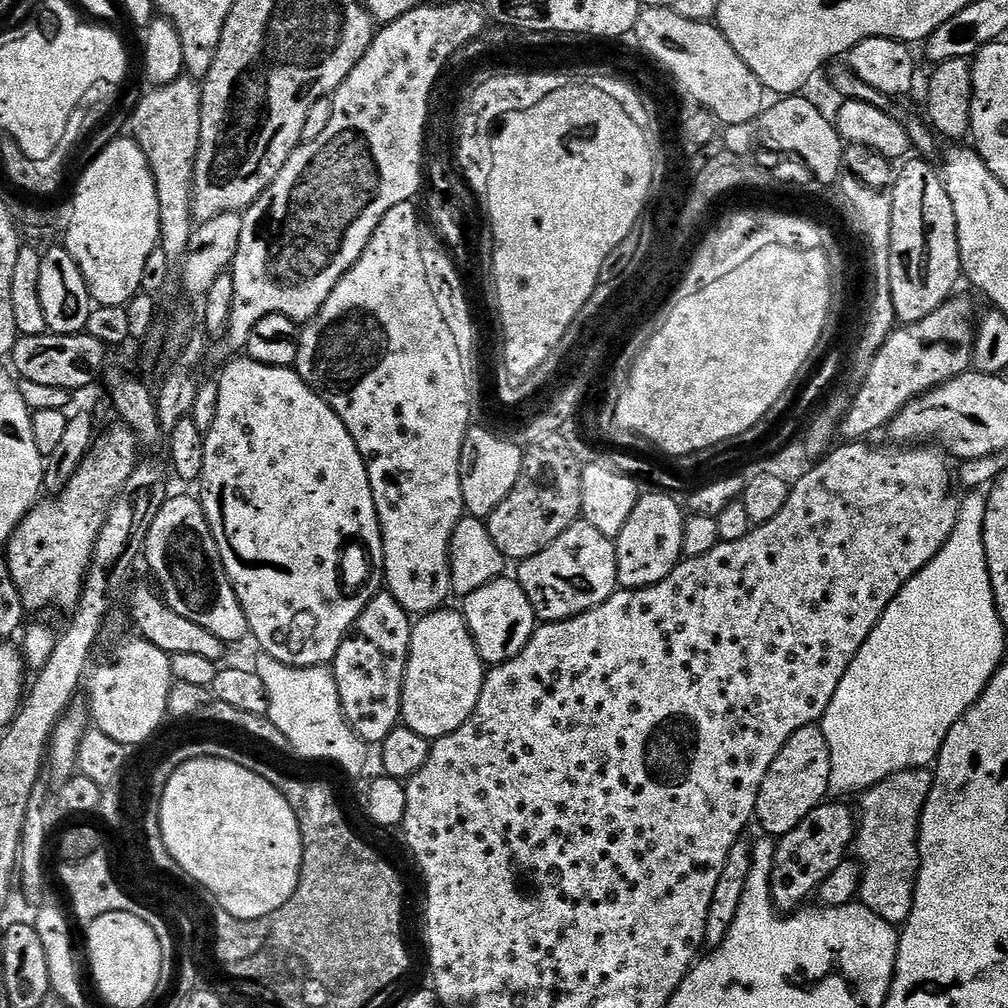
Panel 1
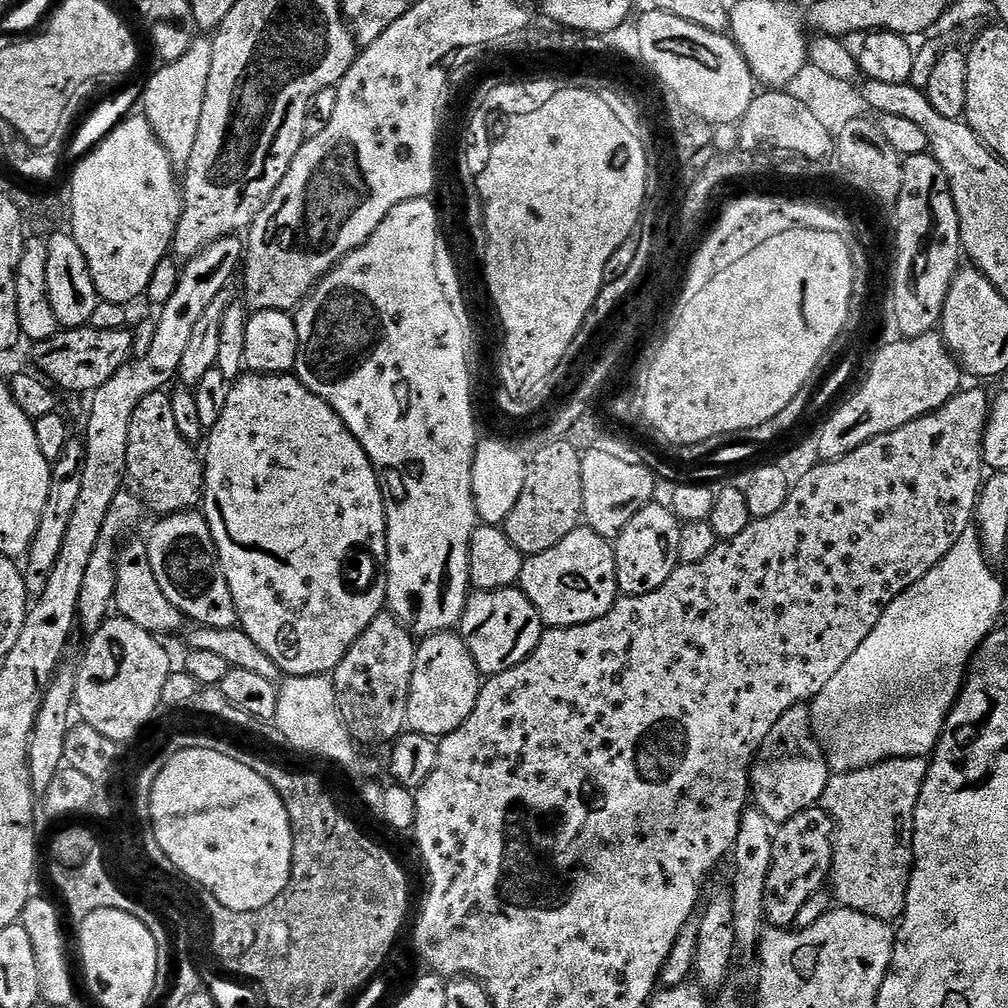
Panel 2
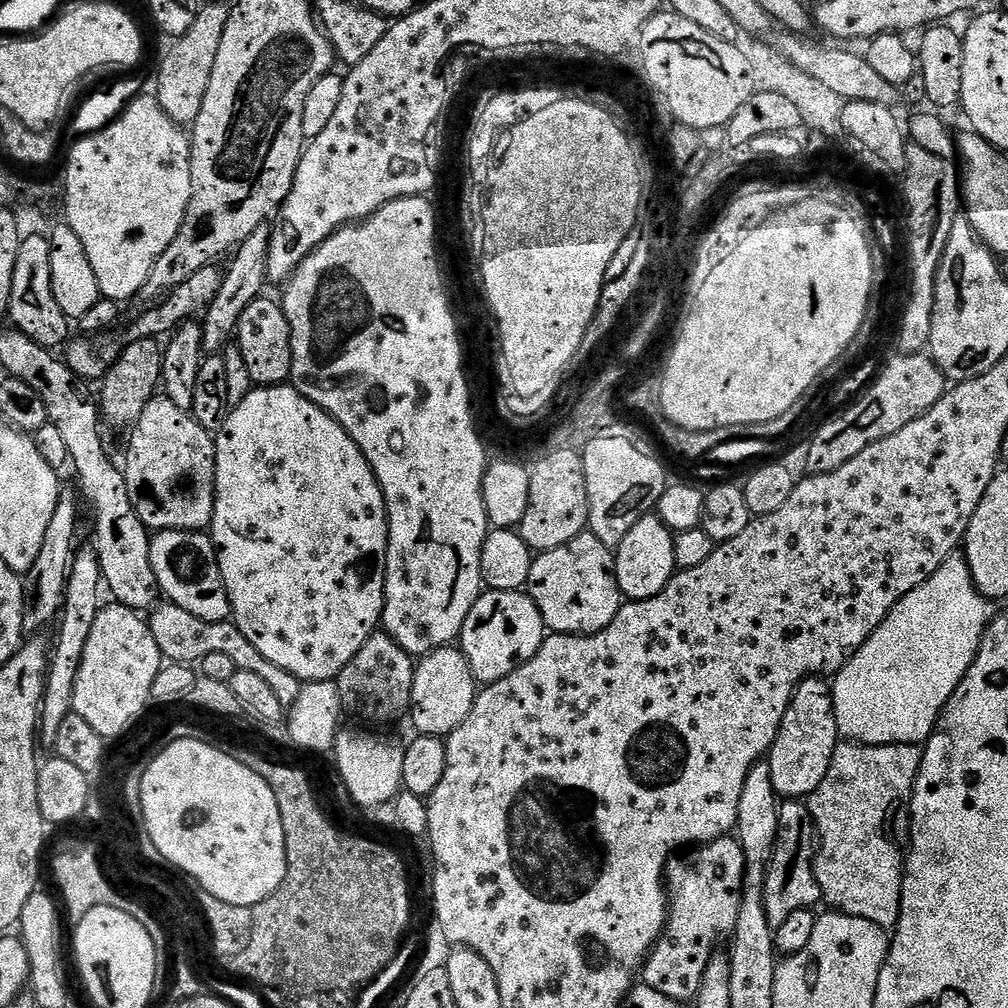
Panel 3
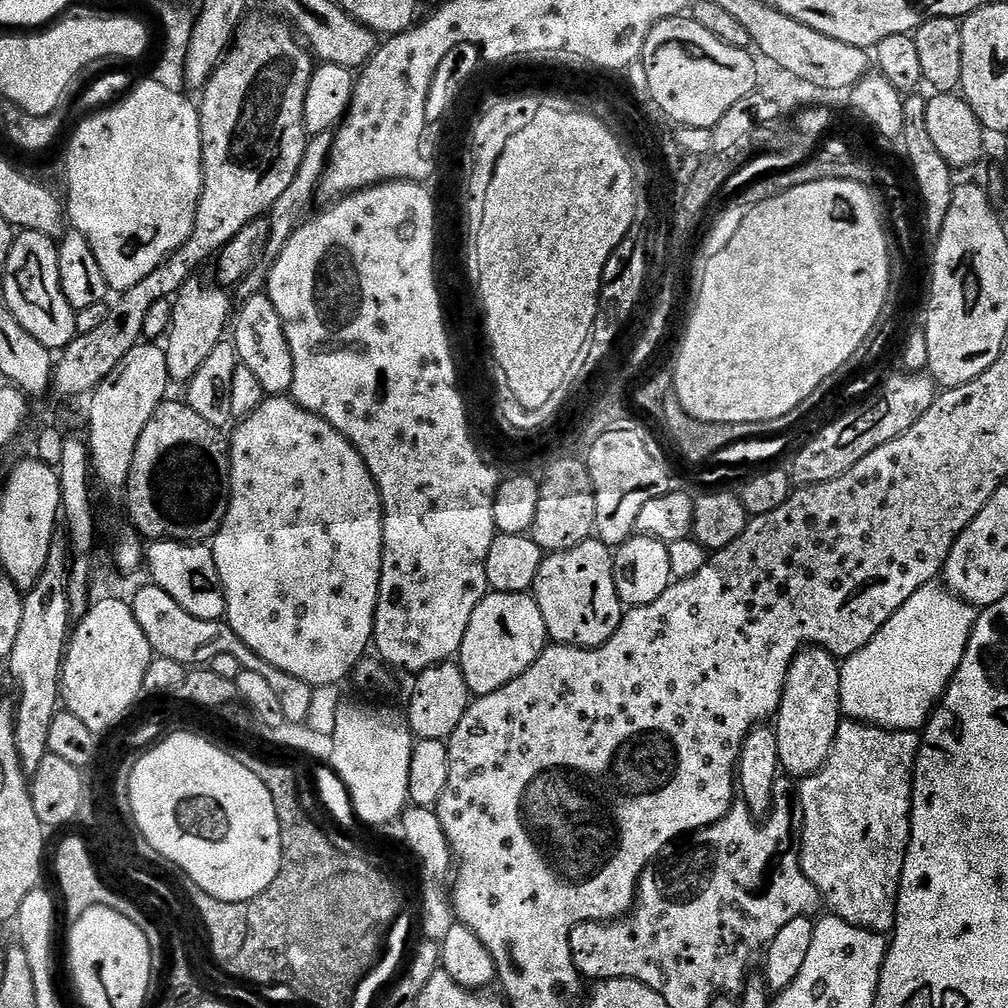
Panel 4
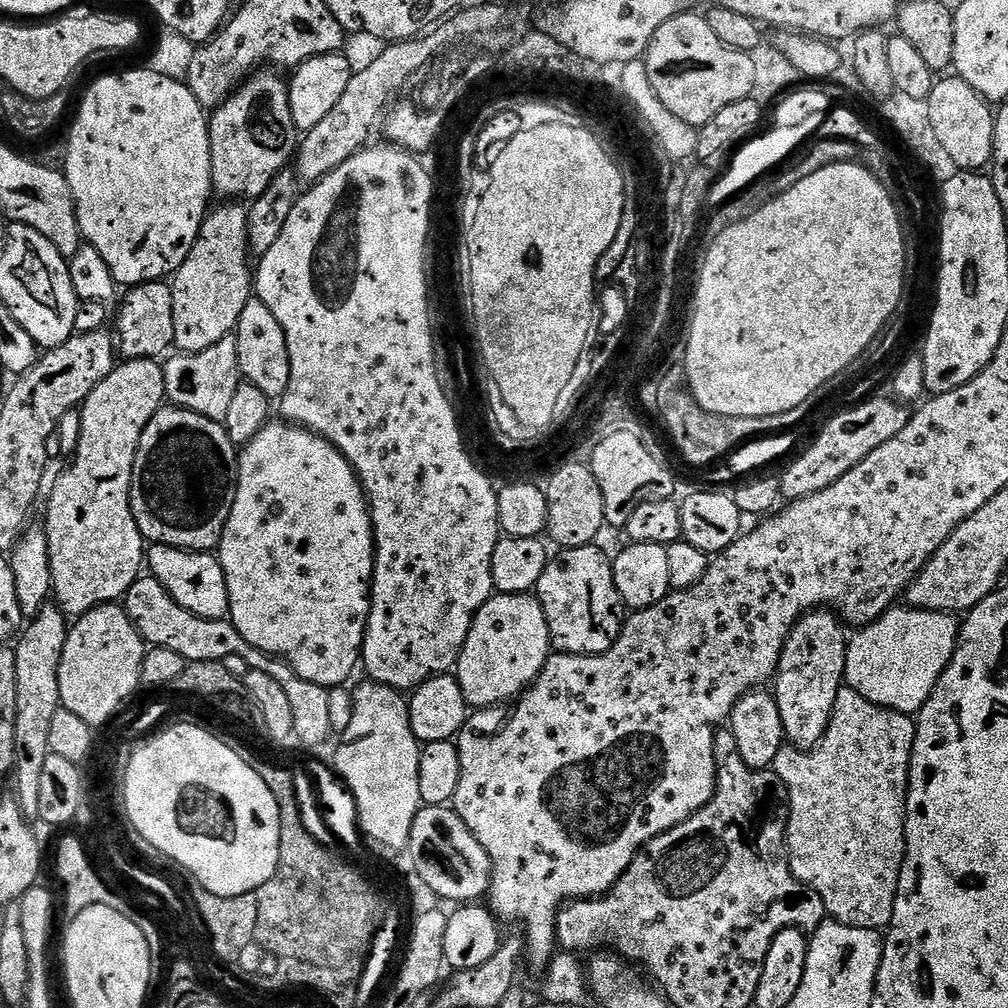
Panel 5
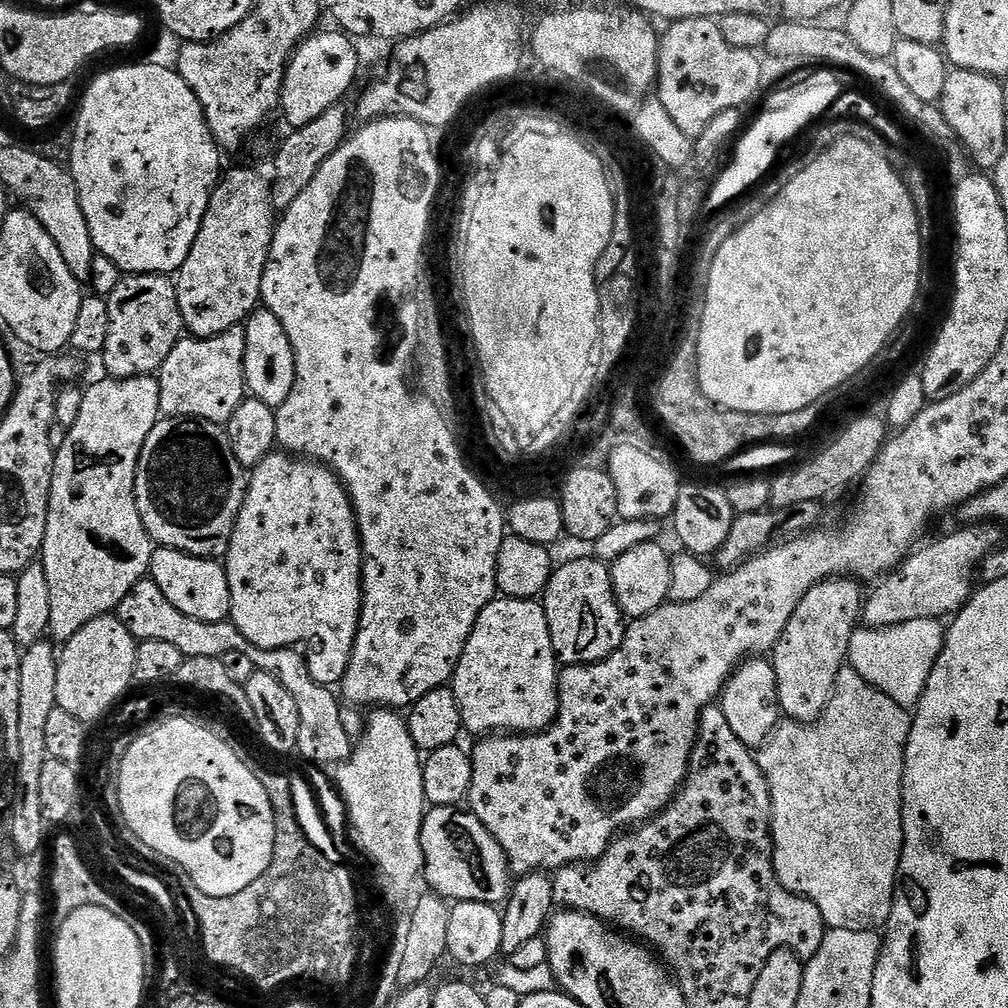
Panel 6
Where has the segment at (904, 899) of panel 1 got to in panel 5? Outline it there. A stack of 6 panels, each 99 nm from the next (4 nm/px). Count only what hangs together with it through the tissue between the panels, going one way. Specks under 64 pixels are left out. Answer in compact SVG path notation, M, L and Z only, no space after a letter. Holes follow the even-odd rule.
M845 686L840 689L838 698L834 702L832 717L824 737L813 748L807 750L785 746L778 754L778 758L774 758L771 771L776 772L778 778L782 778L782 782L788 791L786 811L788 813L788 861L790 862L790 870L794 874L794 878L798 878L798 882L802 882L807 888L812 888L819 894L824 903L825 913L839 924L854 926L855 928L884 930L892 923L896 891L898 890L900 871L904 865L904 851L906 850L904 827L906 826L906 802L908 801L908 771L910 770L910 758L912 757L915 737L916 722L909 713L892 712L889 708L879 708L878 705L862 698L853 688Z

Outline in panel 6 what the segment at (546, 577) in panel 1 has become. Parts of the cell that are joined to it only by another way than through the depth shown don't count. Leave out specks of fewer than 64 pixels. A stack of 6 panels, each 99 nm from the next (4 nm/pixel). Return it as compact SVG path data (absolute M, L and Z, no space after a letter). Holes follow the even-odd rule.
M588 556L581 560L568 560L561 568L559 565L544 587L542 603L550 626L550 638L556 659L564 666L605 660L619 650L624 640L625 625L620 624L622 613L616 604L609 565Z

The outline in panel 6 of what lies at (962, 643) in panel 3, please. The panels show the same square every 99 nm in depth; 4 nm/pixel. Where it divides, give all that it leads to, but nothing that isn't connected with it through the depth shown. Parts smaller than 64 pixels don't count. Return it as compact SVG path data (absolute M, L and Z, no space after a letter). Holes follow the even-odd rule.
M940 620L902 622L889 628L860 626L850 638L847 663L862 674L870 686L894 698L898 706L912 710L926 690L926 682L930 678L930 670L934 670L938 654L942 654L945 631L945 625Z

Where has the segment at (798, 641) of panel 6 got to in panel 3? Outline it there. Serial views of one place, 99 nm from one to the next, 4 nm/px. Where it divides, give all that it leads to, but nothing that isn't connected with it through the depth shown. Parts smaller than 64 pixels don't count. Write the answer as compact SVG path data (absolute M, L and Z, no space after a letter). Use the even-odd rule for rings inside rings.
M824 678L803 680L796 687L772 743L772 751L766 757L776 795L788 802L800 802L818 790L822 778L826 778L830 770L830 762L840 739L829 681Z

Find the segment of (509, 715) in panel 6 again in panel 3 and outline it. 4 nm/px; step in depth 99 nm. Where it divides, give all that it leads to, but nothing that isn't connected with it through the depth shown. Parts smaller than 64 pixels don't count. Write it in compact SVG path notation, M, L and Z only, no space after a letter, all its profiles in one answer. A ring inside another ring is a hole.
M481 591L458 637L458 647L470 662L477 685L487 686L506 678L522 667L546 638L544 619L534 602L523 591Z

